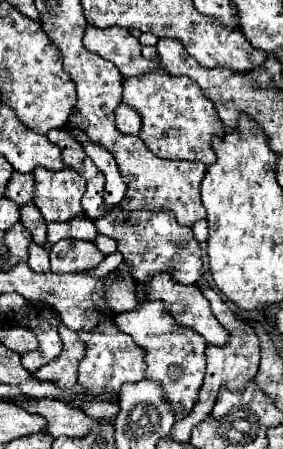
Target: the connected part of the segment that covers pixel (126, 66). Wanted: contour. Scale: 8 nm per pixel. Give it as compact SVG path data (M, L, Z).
M89 26L83 36L83 44L99 54L105 60L111 60L119 72L127 76L141 76L155 68L155 62L149 62L141 56L141 42L121 26L95 28Z

